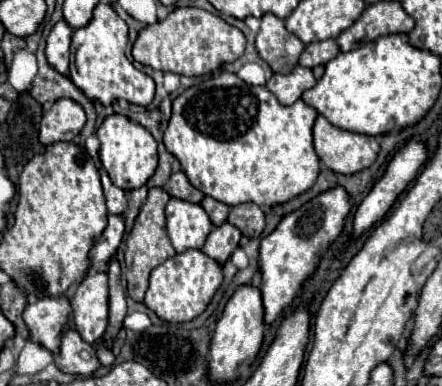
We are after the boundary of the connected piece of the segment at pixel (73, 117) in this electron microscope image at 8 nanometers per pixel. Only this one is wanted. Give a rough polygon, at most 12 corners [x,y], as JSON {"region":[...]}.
{"region":[[56,100],[44,112],[42,144],[72,142],[86,124],[74,100]]}

